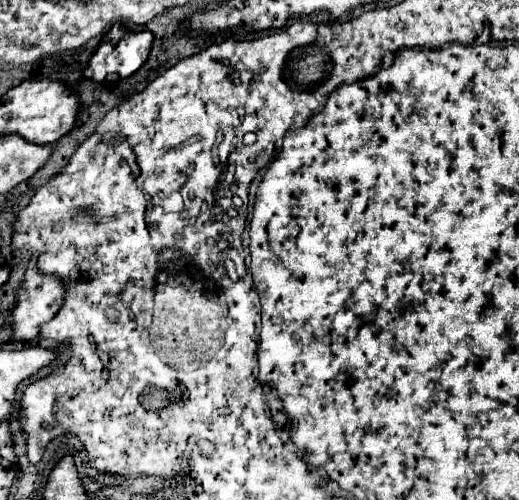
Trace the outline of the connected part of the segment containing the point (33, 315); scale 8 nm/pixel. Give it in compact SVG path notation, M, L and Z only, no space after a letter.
M33 255L31 263L29 263L29 269L25 273L25 281L19 289L19 303L11 313L11 319L13 319L13 337L11 337L11 341L13 343L15 341L31 341L31 339L39 337L39 327L43 323L47 323L49 319L53 319L57 315L57 311L63 307L63 301L65 301L67 287L63 283L63 279L59 275L39 273L37 257L39 255Z

